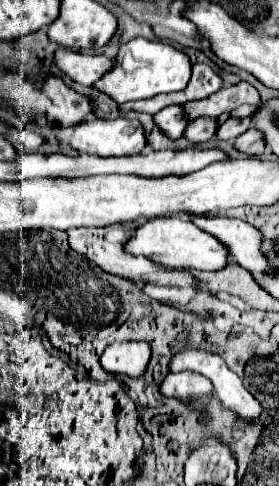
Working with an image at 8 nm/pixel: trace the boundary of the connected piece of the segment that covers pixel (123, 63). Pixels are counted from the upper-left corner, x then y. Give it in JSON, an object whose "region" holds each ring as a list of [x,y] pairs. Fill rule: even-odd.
{"region":[[[134,38],[120,46],[118,54],[114,56],[112,72],[102,74],[102,78],[94,84],[96,90],[110,96],[114,102],[130,102],[130,100],[144,100],[156,94],[168,94],[184,90],[190,80],[190,60],[184,52],[164,44],[164,42],[150,42],[146,38]]]}

